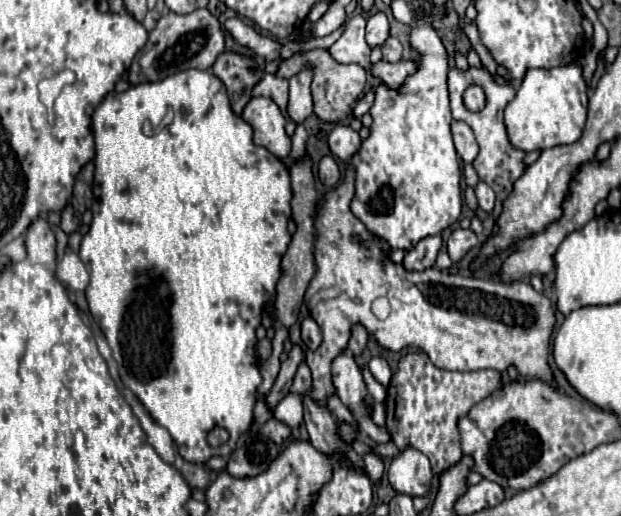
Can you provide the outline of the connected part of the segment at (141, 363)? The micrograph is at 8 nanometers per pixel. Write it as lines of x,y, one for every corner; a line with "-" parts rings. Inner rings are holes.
186,70
158,84
138,84
128,88
126,92
110,92
92,116
92,130
94,130
94,164
96,164
92,184
92,224
86,236
82,238
80,246
80,260
90,272
90,284
86,286
86,300
90,314
98,322
100,330
104,332
112,348
112,356
118,364
122,382
138,396
138,400
144,404
144,408
150,412
156,424
170,432
182,458
196,464
204,464
212,456
228,458
236,448
240,434
246,432
248,426
252,424
256,388
262,382
254,354
256,326
262,320
262,310
266,302
274,302
274,288
280,276
280,260
290,244
288,234
290,200
292,200
290,172
282,164
282,160
278,160
266,148
256,146
252,142
252,128
240,116
234,116
230,102
226,100
226,88
222,88
222,82
212,72
-
168,108
174,110
172,124
166,126
164,132
146,136
142,130
144,122
150,122
154,128
160,126
-
214,426
224,426
230,434
228,442
218,448
212,448
206,440
208,432

